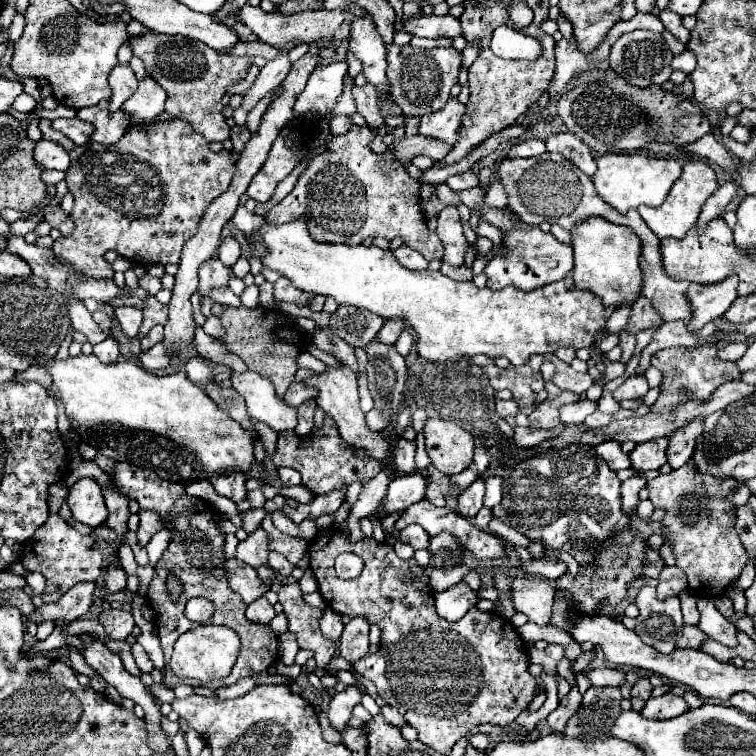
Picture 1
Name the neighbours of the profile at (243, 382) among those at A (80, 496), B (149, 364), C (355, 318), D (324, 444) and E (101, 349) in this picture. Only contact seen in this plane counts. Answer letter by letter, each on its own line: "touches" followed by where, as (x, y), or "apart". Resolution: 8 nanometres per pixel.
A: apart
B: apart
C: apart
D: touches (286, 429)
E: apart

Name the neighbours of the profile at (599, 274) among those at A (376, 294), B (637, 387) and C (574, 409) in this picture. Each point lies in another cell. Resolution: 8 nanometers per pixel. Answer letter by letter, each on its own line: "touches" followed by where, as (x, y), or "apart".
A: touches (592, 292)
B: apart
C: apart

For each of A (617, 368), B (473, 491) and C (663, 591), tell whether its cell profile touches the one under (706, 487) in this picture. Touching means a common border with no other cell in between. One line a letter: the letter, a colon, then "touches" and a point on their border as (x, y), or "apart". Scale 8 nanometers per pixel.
A: apart
B: apart
C: touches (683, 573)

